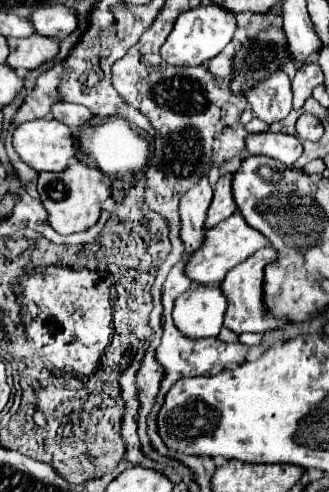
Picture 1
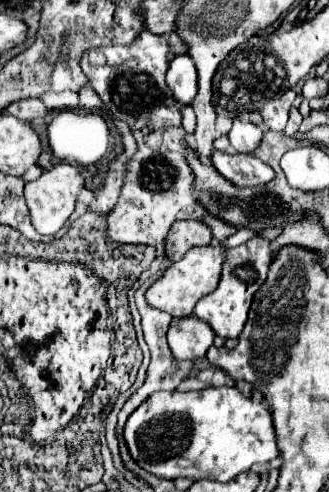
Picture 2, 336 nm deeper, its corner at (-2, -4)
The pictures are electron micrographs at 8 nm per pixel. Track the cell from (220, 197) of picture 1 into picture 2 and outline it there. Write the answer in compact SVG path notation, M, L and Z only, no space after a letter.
M178 220L166 236L166 254L170 260L180 260L188 248L212 242L212 230L204 220Z

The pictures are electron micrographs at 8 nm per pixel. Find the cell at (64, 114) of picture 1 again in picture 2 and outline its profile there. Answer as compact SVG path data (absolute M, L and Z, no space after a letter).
M26 98L26 100L18 100L18 102L12 102L6 110L8 114L24 120L24 122L30 122L34 118L44 118L48 116L48 108L44 106L44 102L40 98Z

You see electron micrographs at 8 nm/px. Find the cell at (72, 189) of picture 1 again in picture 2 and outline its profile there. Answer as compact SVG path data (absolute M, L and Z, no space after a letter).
M56 164L54 168L46 170L40 178L28 182L24 186L24 198L30 208L34 228L40 234L48 234L48 236L56 234L66 224L66 220L72 216L82 188L84 188L84 176L80 174L76 166L70 166L70 164Z

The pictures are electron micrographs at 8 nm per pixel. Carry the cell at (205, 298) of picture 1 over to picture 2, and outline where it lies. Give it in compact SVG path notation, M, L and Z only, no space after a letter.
M186 316L184 320L174 320L168 328L168 344L176 358L198 360L204 358L206 350L214 342L214 332L204 324L204 320L196 320L196 316Z

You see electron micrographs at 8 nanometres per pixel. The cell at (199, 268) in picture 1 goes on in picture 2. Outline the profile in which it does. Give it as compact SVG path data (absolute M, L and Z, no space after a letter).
M208 244L208 246L200 246L200 248L190 248L182 260L170 264L170 268L166 268L166 272L148 288L148 292L146 292L148 304L168 312L174 320L190 316L194 312L196 302L202 296L210 294L216 288L216 284L220 282L220 272L222 272L226 252L228 252L228 248L222 244Z

